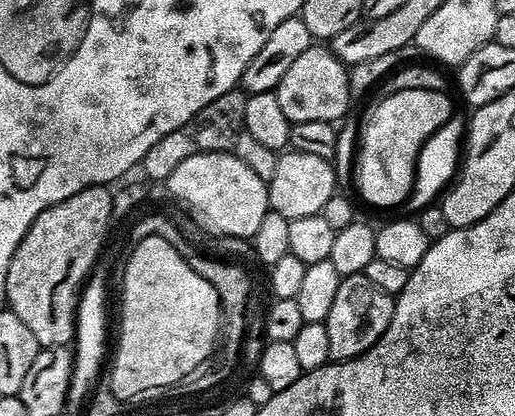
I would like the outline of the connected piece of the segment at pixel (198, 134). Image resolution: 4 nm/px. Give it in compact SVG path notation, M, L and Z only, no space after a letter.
M236 88L205 104L205 108L201 108L201 112L193 116L193 120L181 124L181 128L173 128L169 136L161 136L161 140L157 140L157 144L153 144L153 148L145 152L141 163L142 177L152 183L155 181L163 184L166 183L169 172L173 172L173 168L177 168L177 164L181 164L181 160L186 160L188 156L197 156L201 152L225 152L237 156L241 164L249 164L249 168L253 168L253 172L257 172L263 182L271 182L277 168L277 154L276 151L265 148L265 144L258 142L249 133L249 128L245 128L246 103L247 94Z

